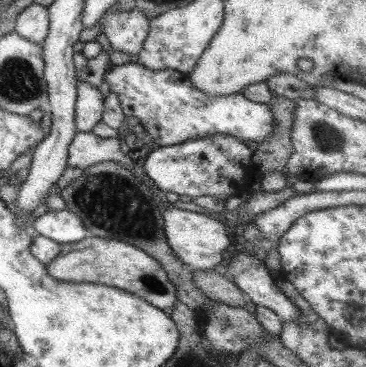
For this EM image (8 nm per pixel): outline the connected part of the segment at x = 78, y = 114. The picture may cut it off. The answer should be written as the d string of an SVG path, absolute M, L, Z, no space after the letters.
M76 80L73 123L77 132L89 133L97 123L101 122L103 102L104 99L99 94L97 86Z

